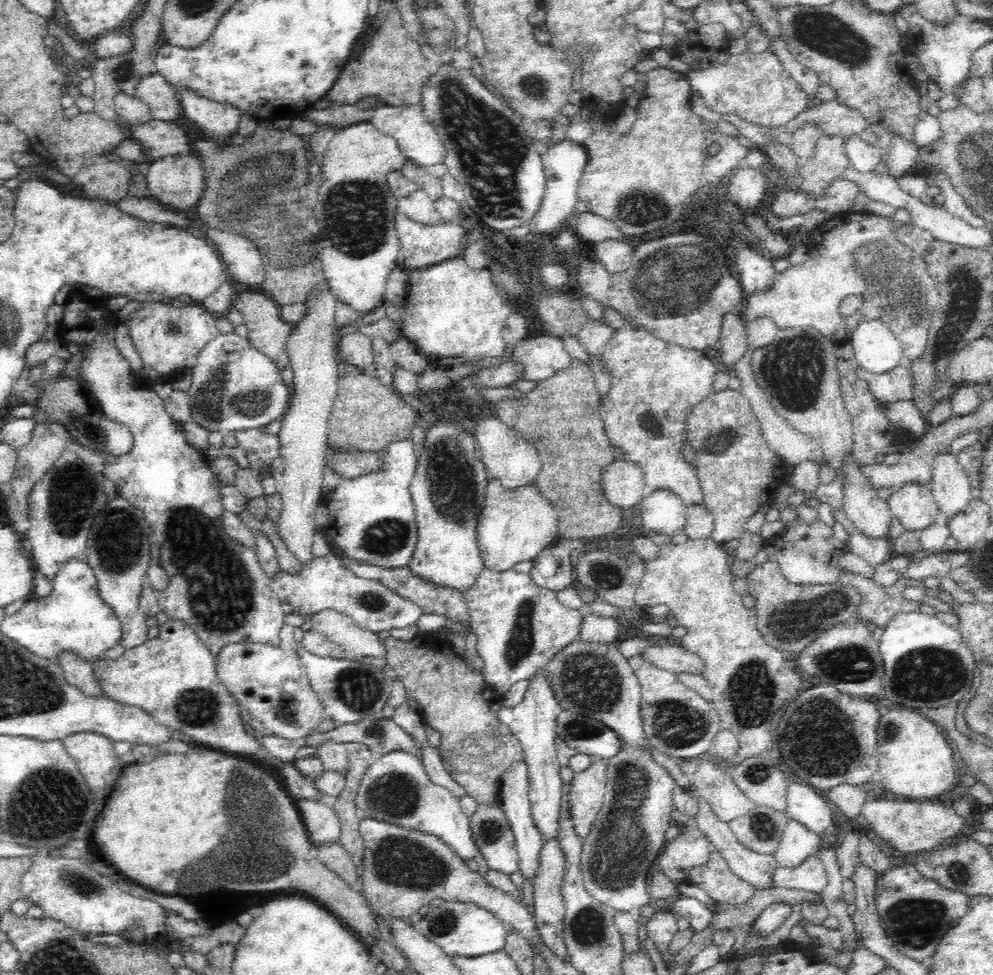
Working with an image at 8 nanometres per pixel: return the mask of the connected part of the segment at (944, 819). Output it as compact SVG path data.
M868 796L868 802L864 804L862 818L866 820L868 828L874 830L876 836L880 836L886 844L890 844L894 850L912 856L920 852L932 852L944 844L944 840L954 840L962 836L962 826L966 826L966 820L958 816L950 804L942 802L912 802L912 800L890 800L890 798L876 798Z

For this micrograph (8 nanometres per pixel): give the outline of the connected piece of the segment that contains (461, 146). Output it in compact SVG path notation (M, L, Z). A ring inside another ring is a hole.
M450 64L432 72L422 104L424 116L434 120L438 134L448 146L446 166L462 184L466 202L480 220L504 234L526 224L538 210L548 180L542 162L544 150L526 134L522 116L506 106L470 70L456 70ZM498 126L502 126L502 140L498 140Z

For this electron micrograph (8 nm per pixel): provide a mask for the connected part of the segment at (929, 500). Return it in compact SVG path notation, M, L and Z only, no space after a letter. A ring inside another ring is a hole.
M906 484L894 490L886 502L904 530L924 530L934 522L940 522L934 490L926 484Z

